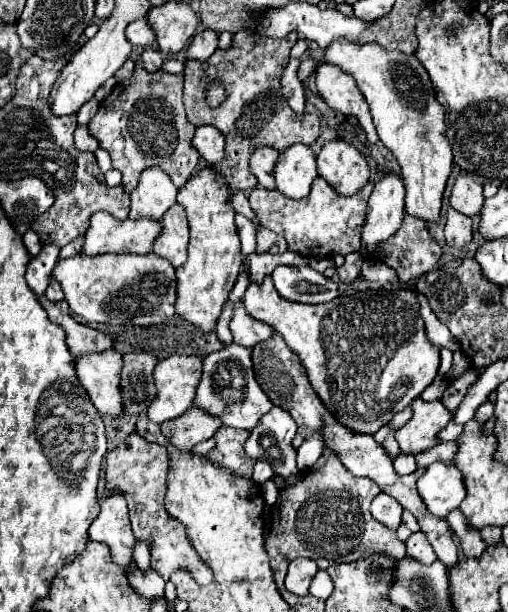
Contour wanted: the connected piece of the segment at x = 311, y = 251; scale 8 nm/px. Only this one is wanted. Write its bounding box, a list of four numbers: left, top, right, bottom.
[250,177,374,257]

